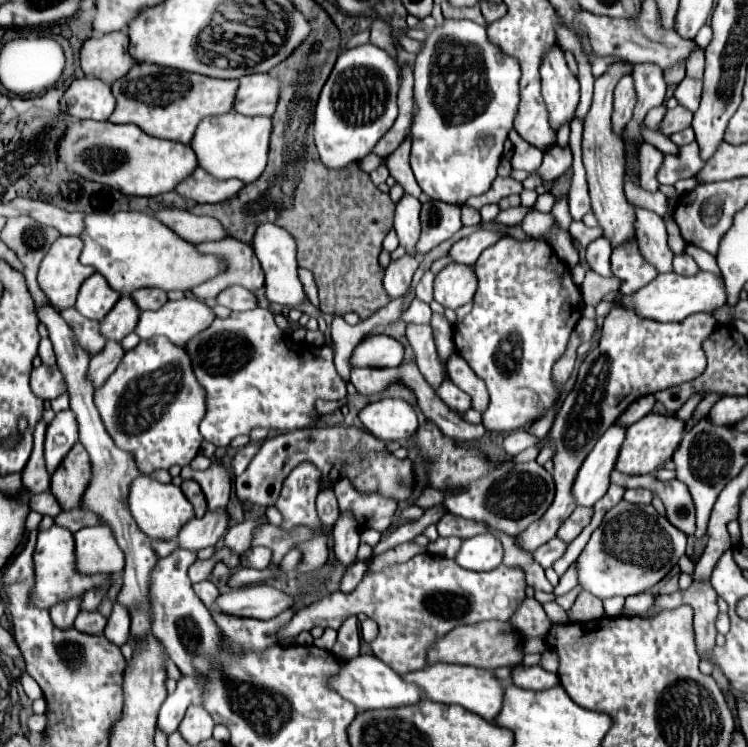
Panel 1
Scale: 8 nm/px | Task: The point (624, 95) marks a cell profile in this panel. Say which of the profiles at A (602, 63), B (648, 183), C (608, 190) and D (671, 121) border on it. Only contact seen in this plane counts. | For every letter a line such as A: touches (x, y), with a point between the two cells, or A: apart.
A: apart
B: apart
C: touches (613, 106)
D: apart

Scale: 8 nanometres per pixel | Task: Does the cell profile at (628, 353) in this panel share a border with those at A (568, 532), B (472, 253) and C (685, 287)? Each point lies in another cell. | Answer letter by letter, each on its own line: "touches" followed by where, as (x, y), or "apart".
A: touches (565, 520)
B: apart
C: touches (651, 318)

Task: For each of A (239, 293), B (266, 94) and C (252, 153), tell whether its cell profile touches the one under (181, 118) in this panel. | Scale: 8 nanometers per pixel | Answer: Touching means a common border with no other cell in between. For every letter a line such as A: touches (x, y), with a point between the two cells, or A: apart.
A: apart
B: touches (235, 95)
C: touches (202, 119)

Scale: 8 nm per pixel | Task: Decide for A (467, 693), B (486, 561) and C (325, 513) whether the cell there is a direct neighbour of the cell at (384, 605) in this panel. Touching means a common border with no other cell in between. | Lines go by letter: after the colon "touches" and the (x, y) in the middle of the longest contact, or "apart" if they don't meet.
A: touches (414, 671)
B: touches (475, 570)
C: apart

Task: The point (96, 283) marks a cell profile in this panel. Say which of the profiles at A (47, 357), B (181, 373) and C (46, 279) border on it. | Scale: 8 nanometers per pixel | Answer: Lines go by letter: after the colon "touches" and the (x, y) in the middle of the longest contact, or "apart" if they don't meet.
A: apart
B: apart
C: touches (80, 286)

